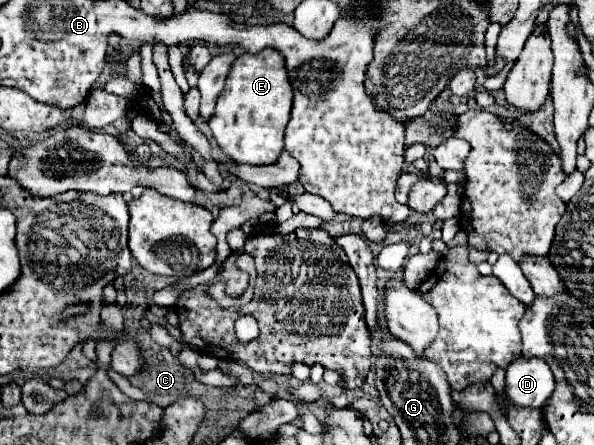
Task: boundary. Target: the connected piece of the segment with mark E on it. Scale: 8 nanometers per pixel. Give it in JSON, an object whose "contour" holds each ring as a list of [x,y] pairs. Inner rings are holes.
{"contour":[[[263,49],[257,55],[239,55],[225,79],[225,87],[217,99],[217,113],[209,127],[221,151],[235,163],[271,165],[283,151],[283,135],[291,117],[293,89],[287,77],[285,59],[275,49]]]}

